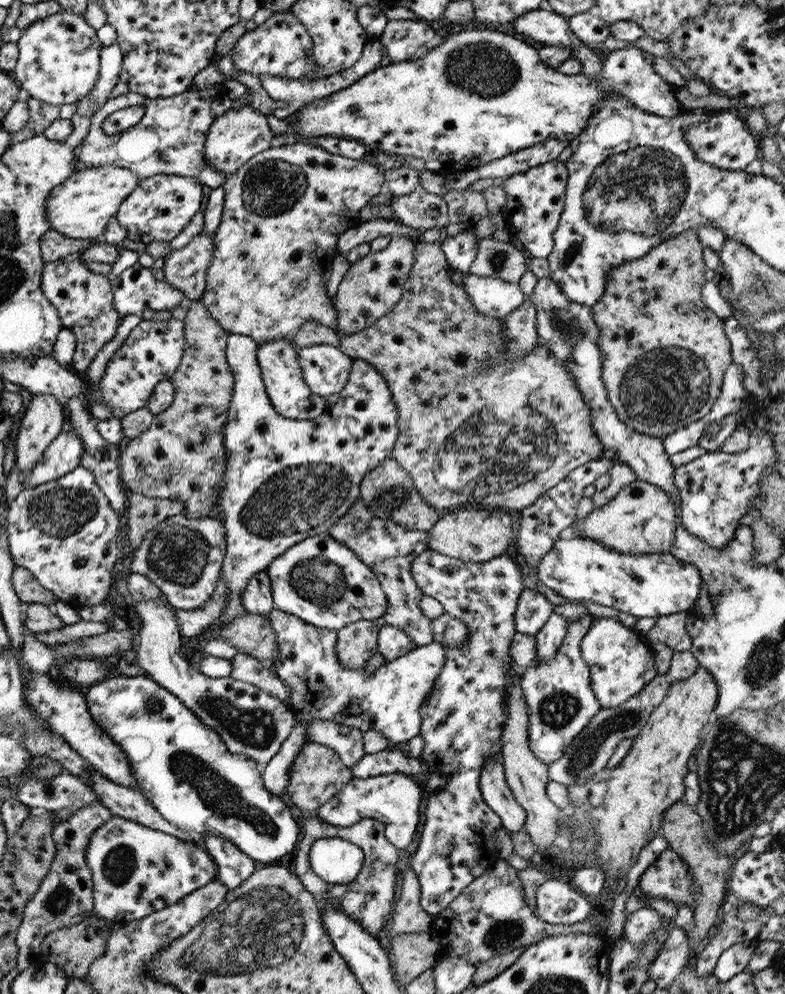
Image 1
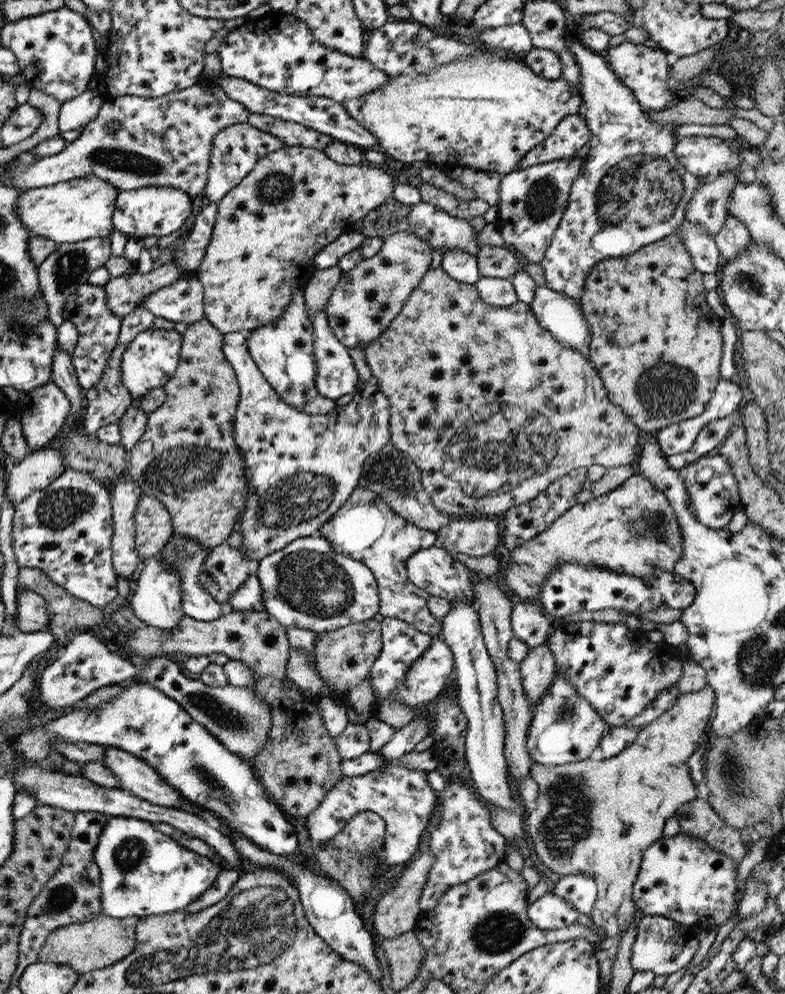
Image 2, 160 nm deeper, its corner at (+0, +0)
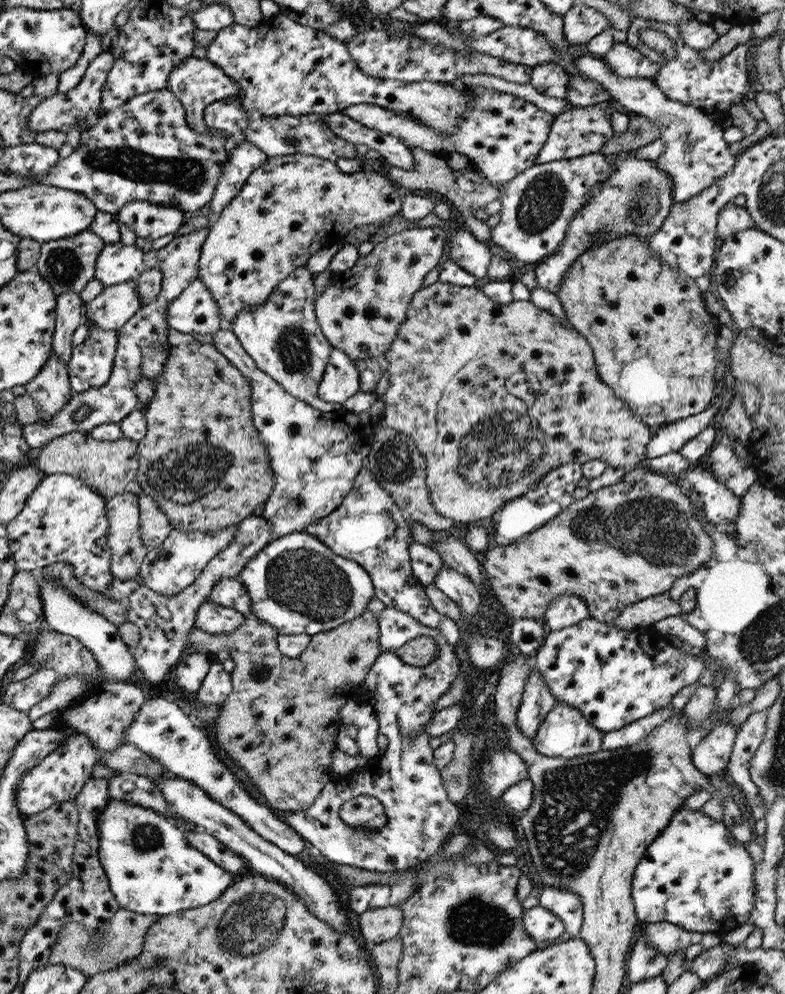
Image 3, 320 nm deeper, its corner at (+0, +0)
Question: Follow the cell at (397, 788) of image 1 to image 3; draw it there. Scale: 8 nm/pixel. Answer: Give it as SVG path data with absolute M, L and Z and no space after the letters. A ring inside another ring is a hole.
M384 606L377 619L379 630L379 650L375 660L371 663L369 670L362 680L361 689L369 706L374 710L378 722L378 734L387 737L388 743L384 753L375 758L367 760L367 764L357 771L335 776L329 781L318 794L309 808L302 811L293 811L280 819L295 829L307 842L308 846L317 855L325 857L332 863L352 866L364 871L376 873L390 873L392 870L403 870L415 867L417 864L436 859L441 854L441 846L445 840L456 832L457 818L459 812L454 802L451 802L443 788L440 774L432 763L432 748L430 747L430 734L424 731L424 724L436 713L434 702L450 687L459 672L459 660L453 653L453 647L445 643L441 632L435 628L427 628L419 624L412 616L405 614L393 607ZM427 636L435 640L438 655L433 662L425 666L409 666L403 664L397 656L396 650L403 644ZM359 795L369 795L376 798L384 808L386 823L375 832L368 833L363 830L349 830L347 823L344 823L338 815L339 807L346 800L354 799Z

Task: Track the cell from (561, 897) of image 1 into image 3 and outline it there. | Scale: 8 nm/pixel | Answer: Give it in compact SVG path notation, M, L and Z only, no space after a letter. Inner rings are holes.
M539 905L523 910L521 920L526 936L536 942L536 950L551 946L564 937L562 921Z

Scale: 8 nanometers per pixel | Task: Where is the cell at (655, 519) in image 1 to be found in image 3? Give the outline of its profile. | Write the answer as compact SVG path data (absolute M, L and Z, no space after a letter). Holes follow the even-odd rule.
M637 466L627 470L615 484L575 499L546 525L519 541L487 549L481 569L488 592L503 619L507 623L519 618L541 621L548 604L556 596L566 593L586 602L589 619L611 624L626 606L665 593L679 577L705 565L711 559L713 543L693 518L692 505L679 490L676 479Z

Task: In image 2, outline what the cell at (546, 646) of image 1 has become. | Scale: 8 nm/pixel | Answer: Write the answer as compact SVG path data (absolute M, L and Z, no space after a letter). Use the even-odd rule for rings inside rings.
M547 640L529 649L525 658L518 663L521 686L532 711L533 703L540 700L544 690L549 688L555 673L554 660L546 643Z

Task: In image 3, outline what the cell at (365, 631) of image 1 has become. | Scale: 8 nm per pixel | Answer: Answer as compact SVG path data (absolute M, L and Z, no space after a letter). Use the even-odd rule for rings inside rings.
M365 610L359 616L348 620L339 627L311 636L310 642L307 643L303 652L301 652L296 659L283 656L278 651L277 641L275 641L278 633L275 629L265 624L262 620L250 615L244 617L244 622L241 623L239 629L225 635L211 635L195 628L187 633L186 645L191 645L194 648L194 652L207 652L210 654L216 650L223 649L227 649L230 652L230 657L234 664L234 669L230 672L231 693L229 693L220 704L221 710L218 712L212 724L212 729L209 730L208 733L213 737L213 744L215 744L219 754L239 772L239 775L244 779L244 782L248 785L250 790L260 792L261 796L265 798L265 804L267 804L267 806L273 809L276 808L277 810L287 810L291 812L302 811L313 804L313 801L318 797L321 789L335 777L335 774L332 772L332 752L335 749L334 735L337 733L337 730L342 728L340 714L338 712L346 702L355 700L355 697L362 691L362 680L380 649L378 645L379 630L377 623L375 616L370 611Z

